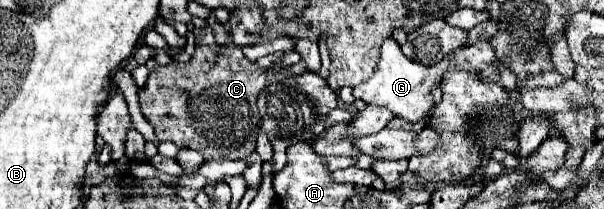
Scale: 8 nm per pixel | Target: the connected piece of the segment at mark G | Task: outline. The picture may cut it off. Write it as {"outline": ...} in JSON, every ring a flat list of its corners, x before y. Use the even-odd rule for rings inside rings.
{"outline":[[387,36,387,40,383,40,381,44,381,58,375,68,375,74,369,80,355,86,353,96,373,106,385,106,395,116,405,118,409,122,417,122,421,118,429,120,433,114,433,98,429,96,429,92,439,86,445,70,447,70,447,58,441,64,427,68,419,62,405,58,399,44,393,40,393,36]]}

